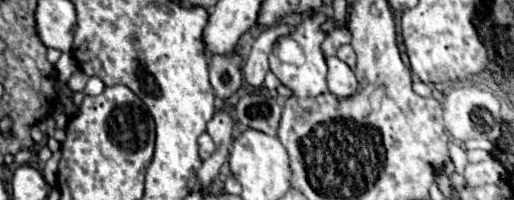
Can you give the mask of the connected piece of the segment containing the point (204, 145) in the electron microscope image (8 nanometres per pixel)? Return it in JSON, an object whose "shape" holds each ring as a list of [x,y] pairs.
{"shape":[[[202,134],[202,136],[198,138],[198,152],[200,152],[200,158],[202,158],[202,160],[210,158],[210,156],[214,154],[214,150],[216,150],[216,146],[214,146],[210,134]]]}

